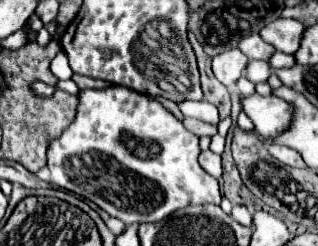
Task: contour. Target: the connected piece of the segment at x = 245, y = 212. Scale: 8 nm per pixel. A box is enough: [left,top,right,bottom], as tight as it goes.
[232,206,252,226]

